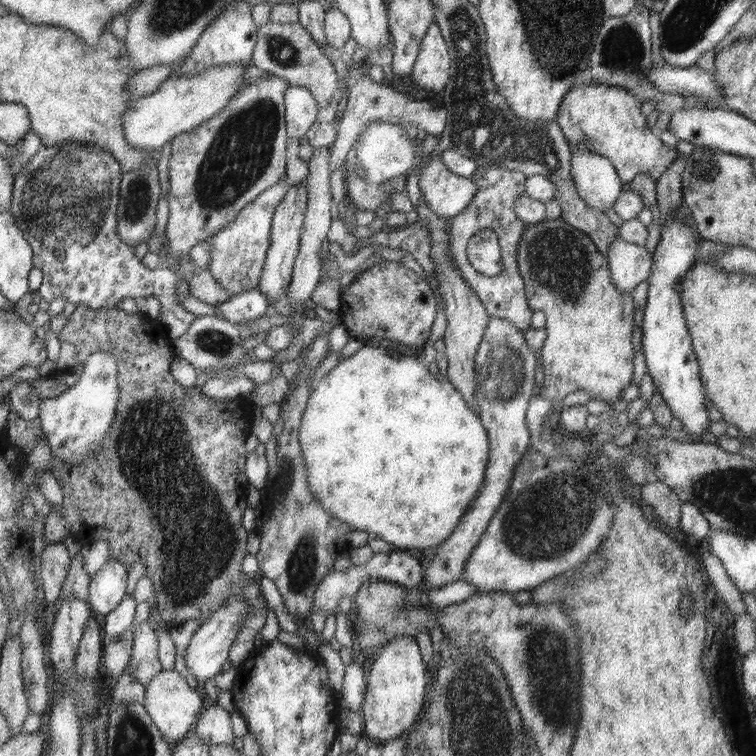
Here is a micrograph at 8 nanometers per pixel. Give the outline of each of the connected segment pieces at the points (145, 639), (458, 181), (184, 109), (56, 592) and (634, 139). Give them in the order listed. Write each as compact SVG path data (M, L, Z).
M148 619L140 621L133 630L133 652L131 669L133 680L146 687L151 678L164 670L158 658L159 642L152 624Z
M432 156L428 162L418 174L422 198L435 214L452 220L472 203L477 185L470 177L451 172L442 163L441 156Z
M222 64L206 68L202 74L164 80L156 92L133 99L127 114L123 116L127 140L140 150L160 152L162 146L176 135L195 130L208 119L220 114L228 102L247 86L244 83L244 72L250 65Z
M62 541L46 545L38 558L40 562L39 580L41 581L41 595L45 605L56 604L60 598L62 585L68 575L72 560Z
M586 81L568 91L559 108L556 122L571 147L588 148L600 153L600 156L608 157L624 184L645 174L656 181L670 164L676 162L679 152L676 148L664 146L660 138L656 138L652 130L646 128L646 118L641 110L644 101L644 98L634 96L626 89Z

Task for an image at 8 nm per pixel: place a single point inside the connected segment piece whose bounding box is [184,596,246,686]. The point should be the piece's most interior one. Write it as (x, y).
(207, 651)

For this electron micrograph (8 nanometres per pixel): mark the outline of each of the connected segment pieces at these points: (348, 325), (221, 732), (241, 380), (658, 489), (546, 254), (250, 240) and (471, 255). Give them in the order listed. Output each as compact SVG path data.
M388 257L356 275L350 285L342 288L339 300L338 314L350 336L396 341L408 351L426 344L439 310L437 295L426 280L398 259Z
M204 702L192 733L210 745L233 744L235 737L231 724L231 713L216 702Z
M239 375L233 378L208 378L200 385L204 395L212 397L215 400L235 399L244 397L248 399L253 390L256 390L256 383L248 379L245 375Z
M653 479L640 488L642 500L652 508L652 512L661 522L670 528L680 528L681 506L680 497L668 485Z
M559 217L528 225L519 243L516 260L518 271L524 278L528 305L533 313L542 311L546 314L547 338L538 352L544 368L544 383L537 394L560 401L570 392L584 390L595 400L608 403L620 400L620 392L635 378L635 372L632 372L632 326L636 306L635 298L630 293L622 293L611 279L607 255L599 251L590 236Z
M283 179L270 187L255 202L249 203L230 227L216 232L211 239L205 241L209 247L210 272L232 296L259 286L263 267L266 266L267 252L271 247L271 224L274 222L275 209L286 199L290 186L289 181Z
M480 230L470 238L467 255L472 266L484 275L499 275L503 269L499 239L492 230Z

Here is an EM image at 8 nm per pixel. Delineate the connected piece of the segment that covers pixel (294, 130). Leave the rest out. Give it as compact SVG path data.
M289 86L284 92L284 108L288 136L303 138L318 116L316 97L306 87Z

